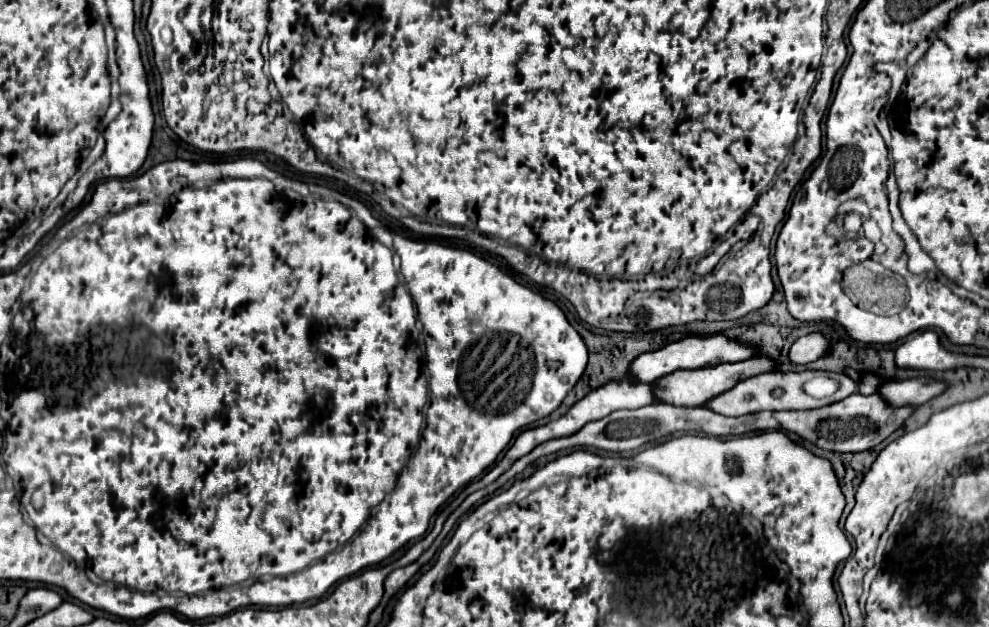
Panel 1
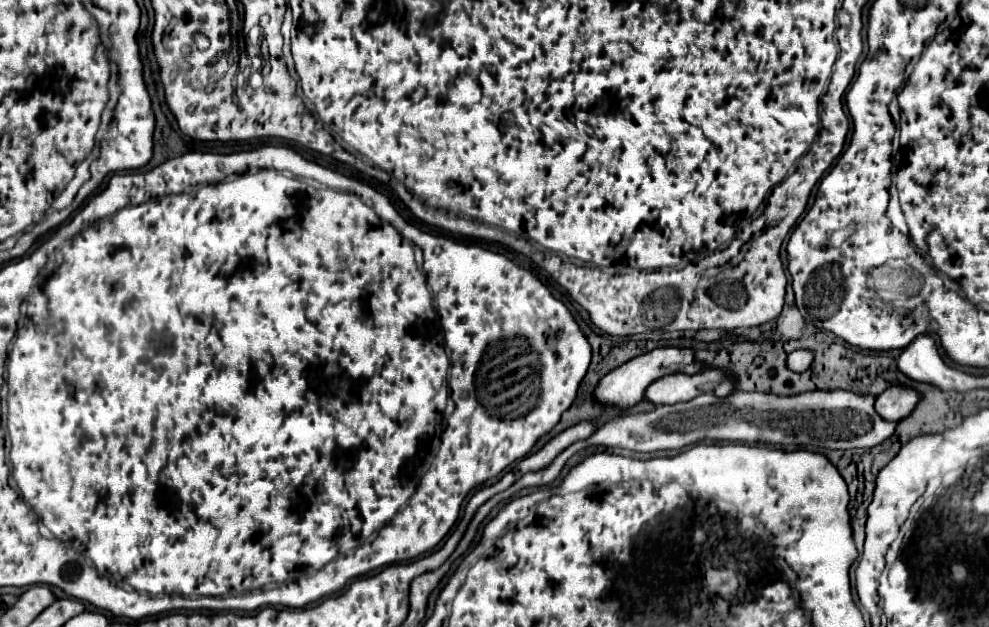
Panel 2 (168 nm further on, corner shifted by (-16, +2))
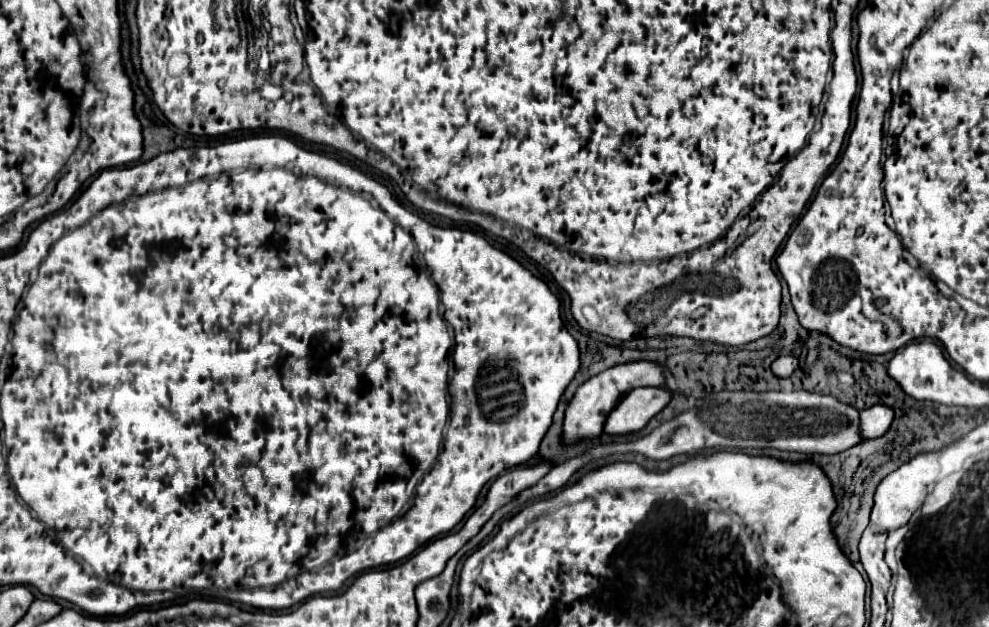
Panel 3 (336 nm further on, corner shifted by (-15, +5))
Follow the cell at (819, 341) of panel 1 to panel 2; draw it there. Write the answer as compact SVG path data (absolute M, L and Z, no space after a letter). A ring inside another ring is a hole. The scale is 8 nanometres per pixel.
M798 349L798 351L794 351L794 353L788 355L786 363L788 363L788 369L792 369L796 373L802 373L802 371L806 371L810 367L812 353L806 351L806 349Z

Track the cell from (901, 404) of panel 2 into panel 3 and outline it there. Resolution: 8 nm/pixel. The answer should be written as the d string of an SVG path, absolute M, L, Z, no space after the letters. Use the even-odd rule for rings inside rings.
M875 404L867 410L861 412L861 418L863 418L863 438L877 438L877 436L883 436L891 422L893 422L893 408L889 406L883 406L883 404Z

